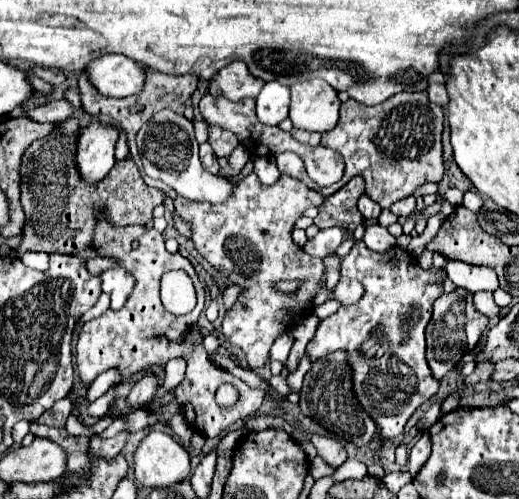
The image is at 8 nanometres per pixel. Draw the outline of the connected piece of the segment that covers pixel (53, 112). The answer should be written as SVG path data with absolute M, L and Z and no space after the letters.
M61 98L61 100L51 100L45 106L33 108L25 116L29 120L37 120L37 122L63 122L63 120L67 120L73 114L77 116L77 112L71 108L71 104L67 104L67 100Z

